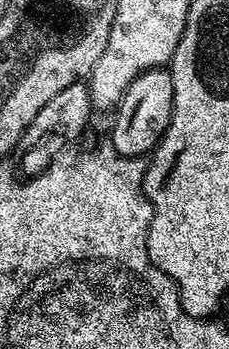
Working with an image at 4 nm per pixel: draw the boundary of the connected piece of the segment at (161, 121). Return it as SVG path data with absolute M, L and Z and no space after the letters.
M165 67L149 68L140 74L124 90L122 100L118 103L114 116L114 129L108 136L109 143L114 145L121 156L135 158L145 157L153 153L155 146L166 132L172 118L172 74Z

